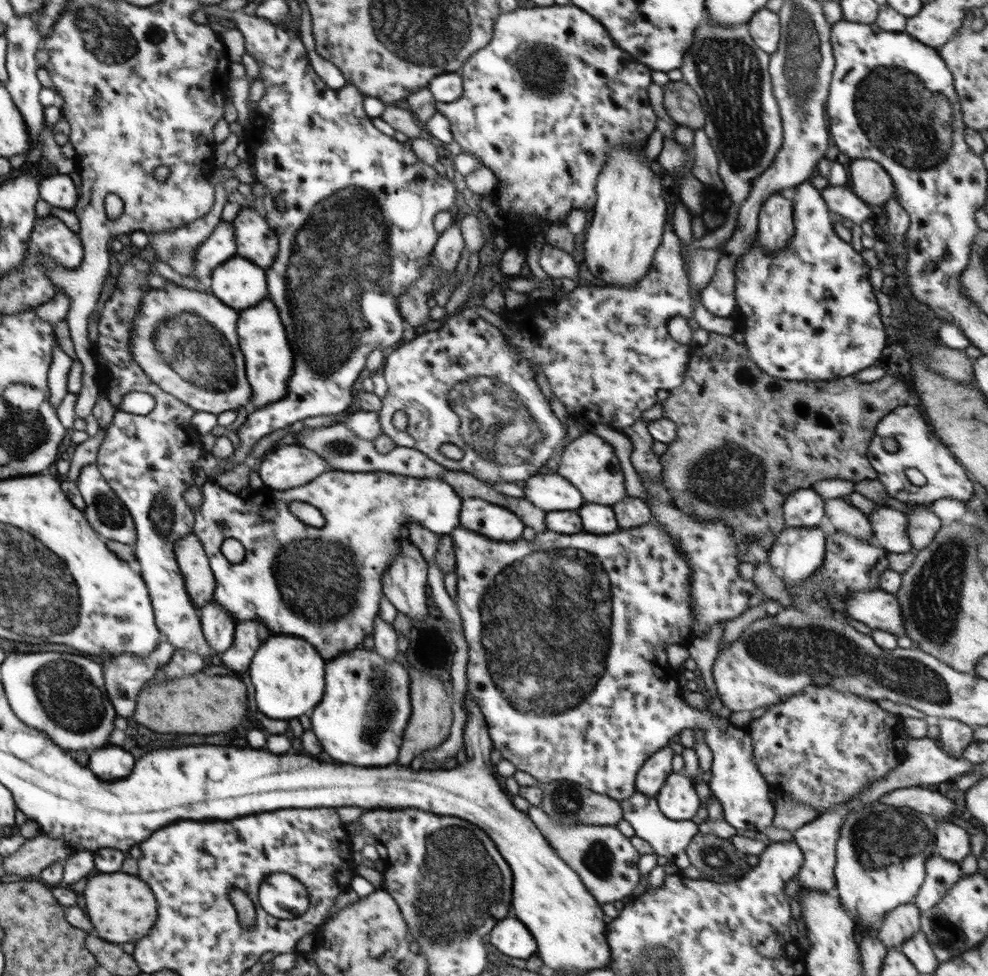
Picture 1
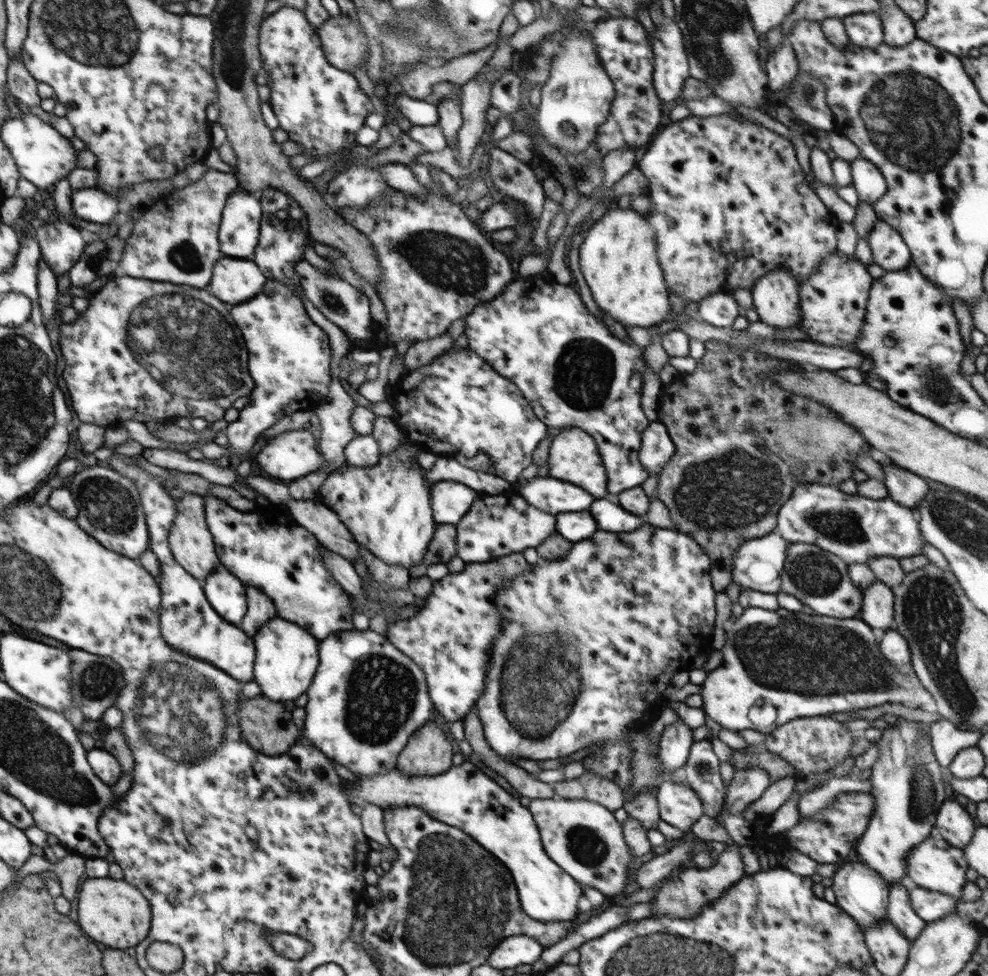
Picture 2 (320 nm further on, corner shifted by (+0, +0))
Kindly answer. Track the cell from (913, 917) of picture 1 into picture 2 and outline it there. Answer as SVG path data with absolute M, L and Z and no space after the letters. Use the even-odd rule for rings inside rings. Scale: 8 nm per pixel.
M912 885L908 890L908 895L910 895L911 905L916 914L927 923L948 916L957 908L960 901L950 895L930 892Z

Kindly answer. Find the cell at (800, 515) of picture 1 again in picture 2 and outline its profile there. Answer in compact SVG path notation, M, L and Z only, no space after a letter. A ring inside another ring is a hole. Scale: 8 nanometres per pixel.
M809 483L808 486L798 486L791 497L781 506L777 515L777 525L774 530L788 543L806 543L816 545L824 551L835 554L848 565L869 564L875 556L891 556L906 558L923 554L925 540L921 536L917 514L890 498L872 500L858 493L847 494L836 486L824 486L821 483Z

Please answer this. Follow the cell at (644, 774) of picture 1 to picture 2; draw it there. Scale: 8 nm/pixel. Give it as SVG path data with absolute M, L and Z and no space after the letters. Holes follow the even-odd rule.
M680 718L662 731L659 753L665 776L686 764L692 743L693 730Z

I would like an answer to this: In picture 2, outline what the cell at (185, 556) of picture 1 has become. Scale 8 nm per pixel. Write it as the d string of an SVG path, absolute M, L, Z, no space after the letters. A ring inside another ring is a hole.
M185 493L182 498L175 500L175 509L176 516L167 536L170 550L173 552L175 561L202 582L211 573L211 570L220 564L215 542L205 517L205 496Z

